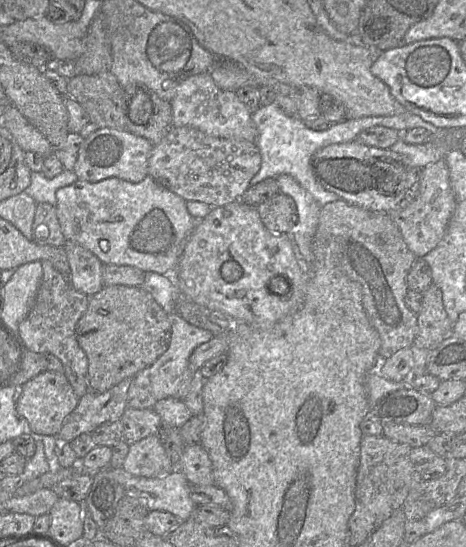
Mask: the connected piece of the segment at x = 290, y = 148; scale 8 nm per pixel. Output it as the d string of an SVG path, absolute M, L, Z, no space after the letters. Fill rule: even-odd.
M276 102L260 106L252 114L252 119L258 130L257 146L261 155L261 165L258 172L250 180L250 186L266 178L276 178L281 174L292 176L305 190L307 190L317 203L323 207L329 202L343 200L337 194L323 188L313 175L310 161L312 155L320 148L330 144L347 143L354 141L365 129L375 126L389 127L403 132L415 127L426 127L426 121L411 112L391 116L365 116L347 119L332 124L324 131L309 129L297 115L286 115Z

